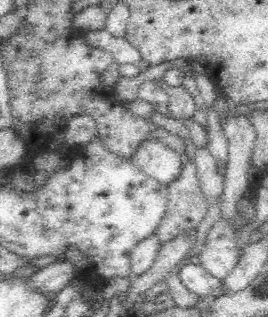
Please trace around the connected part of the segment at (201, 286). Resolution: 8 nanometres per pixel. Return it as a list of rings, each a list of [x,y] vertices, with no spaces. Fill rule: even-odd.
[[[190,261],[179,266],[180,281],[194,294],[206,300],[224,295],[221,293],[221,281],[217,277],[212,277],[200,264]]]

